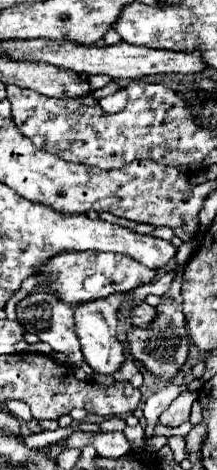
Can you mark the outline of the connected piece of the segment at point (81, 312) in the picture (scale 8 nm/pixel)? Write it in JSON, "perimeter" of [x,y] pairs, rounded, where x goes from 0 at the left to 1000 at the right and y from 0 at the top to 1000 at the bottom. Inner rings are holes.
{"perimeter":[[[770,579],[733,596],[659,604],[659,609],[631,609],[631,613],[594,617],[594,621],[521,621],[493,634],[410,638],[410,643],[382,643],[382,647],[346,651],[346,694],[336,694],[336,702],[346,702],[346,711],[355,711],[364,728],[373,728],[373,745],[382,745],[392,770],[438,791],[521,796],[576,770],[576,736],[539,719],[539,660],[558,655],[558,647],[594,643],[594,638],[631,643],[631,634],[659,643],[677,626],[760,626],[779,617],[779,609],[788,609],[797,587],[806,587],[806,579]]]}

